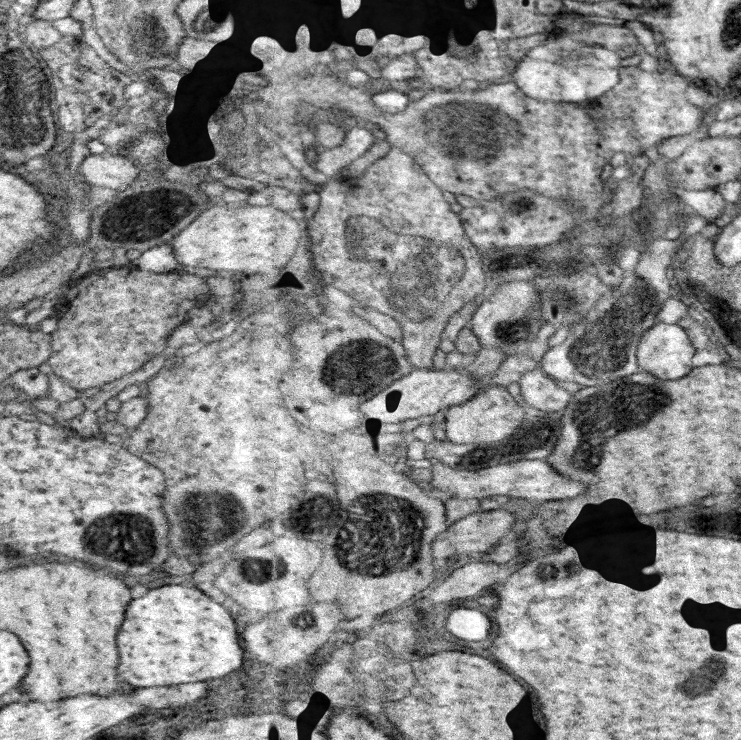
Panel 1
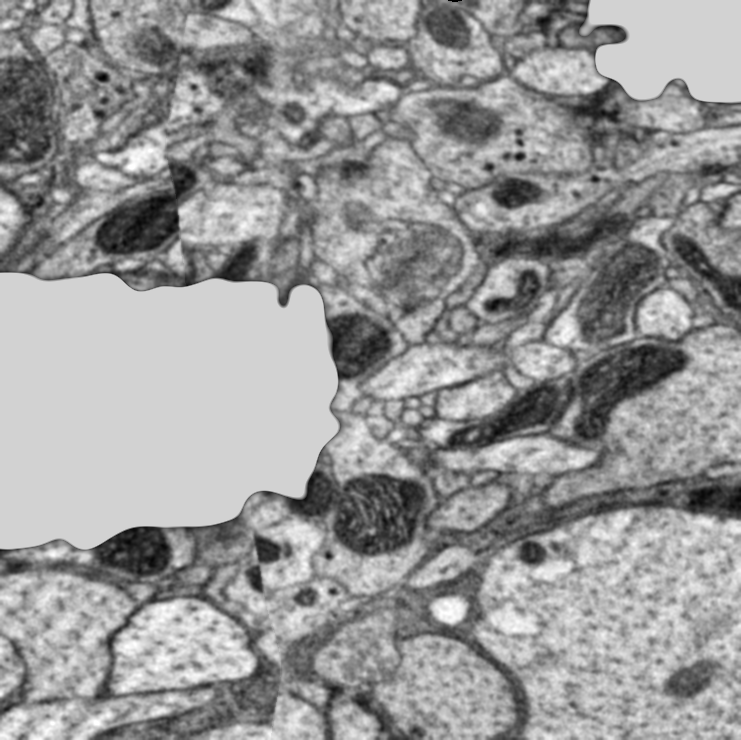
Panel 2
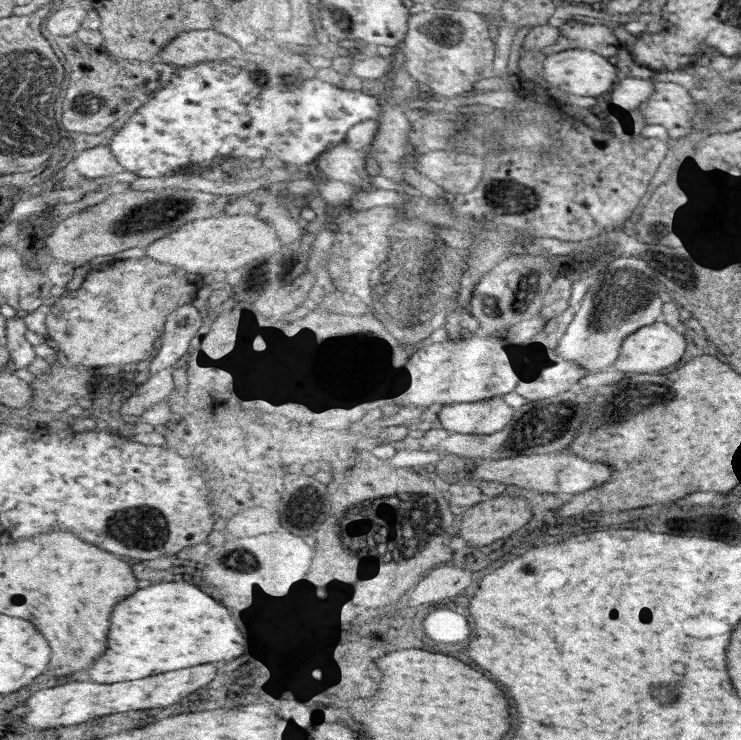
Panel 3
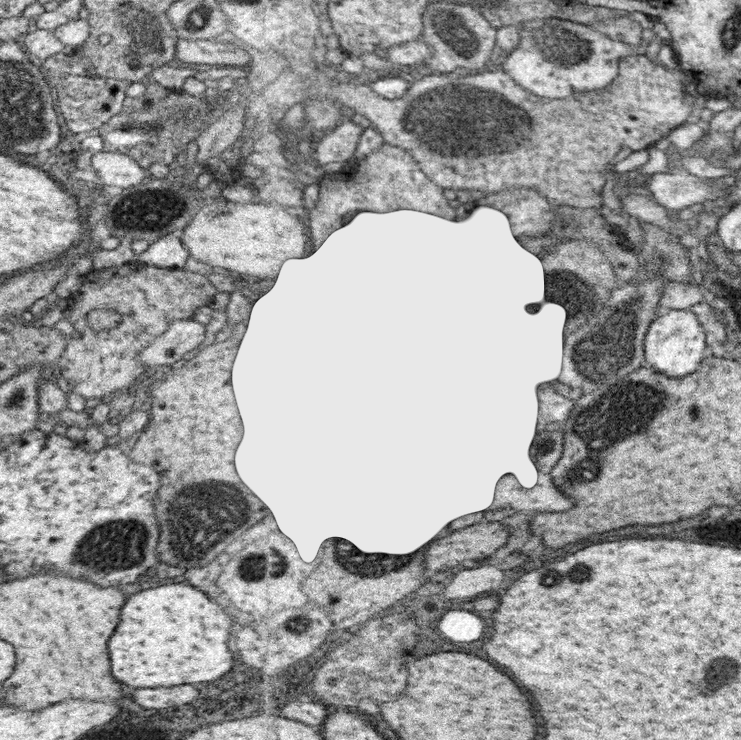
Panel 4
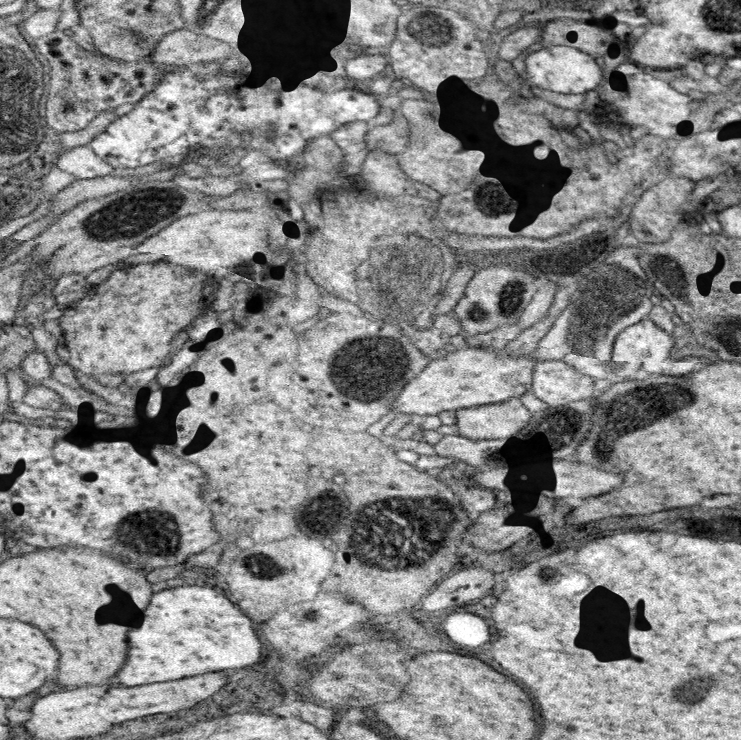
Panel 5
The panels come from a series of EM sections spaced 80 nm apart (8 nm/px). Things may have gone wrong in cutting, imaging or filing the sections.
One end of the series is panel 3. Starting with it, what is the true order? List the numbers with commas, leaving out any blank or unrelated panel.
3, 5, 2, 1, 4

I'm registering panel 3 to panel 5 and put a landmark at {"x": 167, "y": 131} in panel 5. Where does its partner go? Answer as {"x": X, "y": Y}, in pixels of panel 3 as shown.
{"x": 183, "y": 133}

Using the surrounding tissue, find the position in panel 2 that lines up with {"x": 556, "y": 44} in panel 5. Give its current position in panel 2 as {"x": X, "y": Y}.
{"x": 566, "y": 47}

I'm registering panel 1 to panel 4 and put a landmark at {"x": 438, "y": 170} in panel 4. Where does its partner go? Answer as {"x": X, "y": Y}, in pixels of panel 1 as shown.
{"x": 446, "y": 178}

